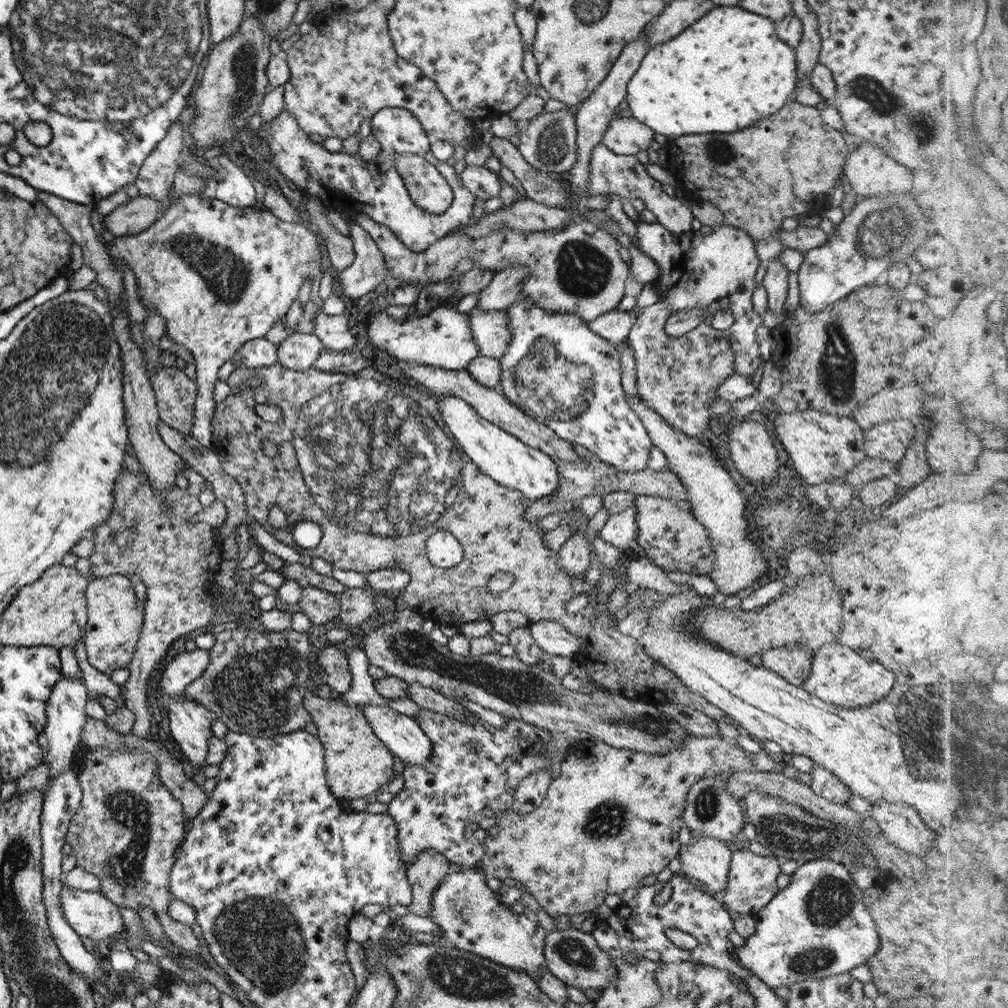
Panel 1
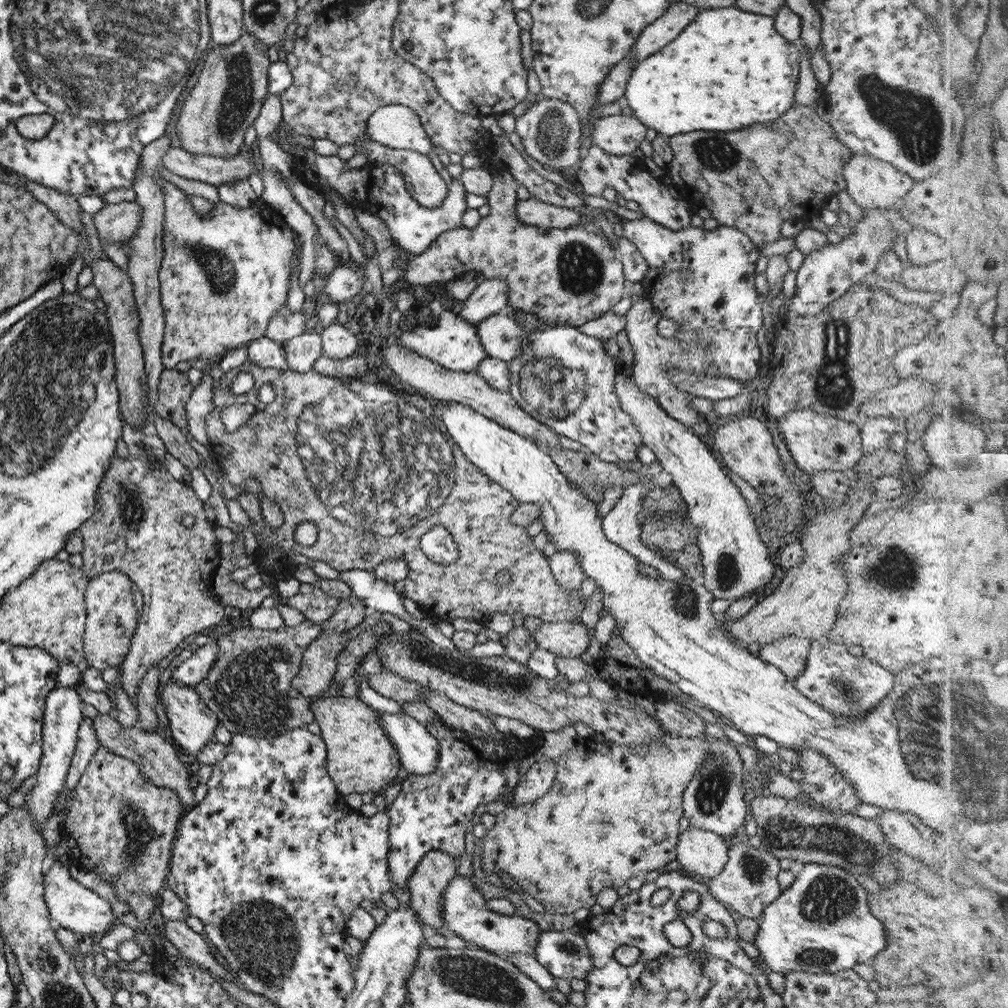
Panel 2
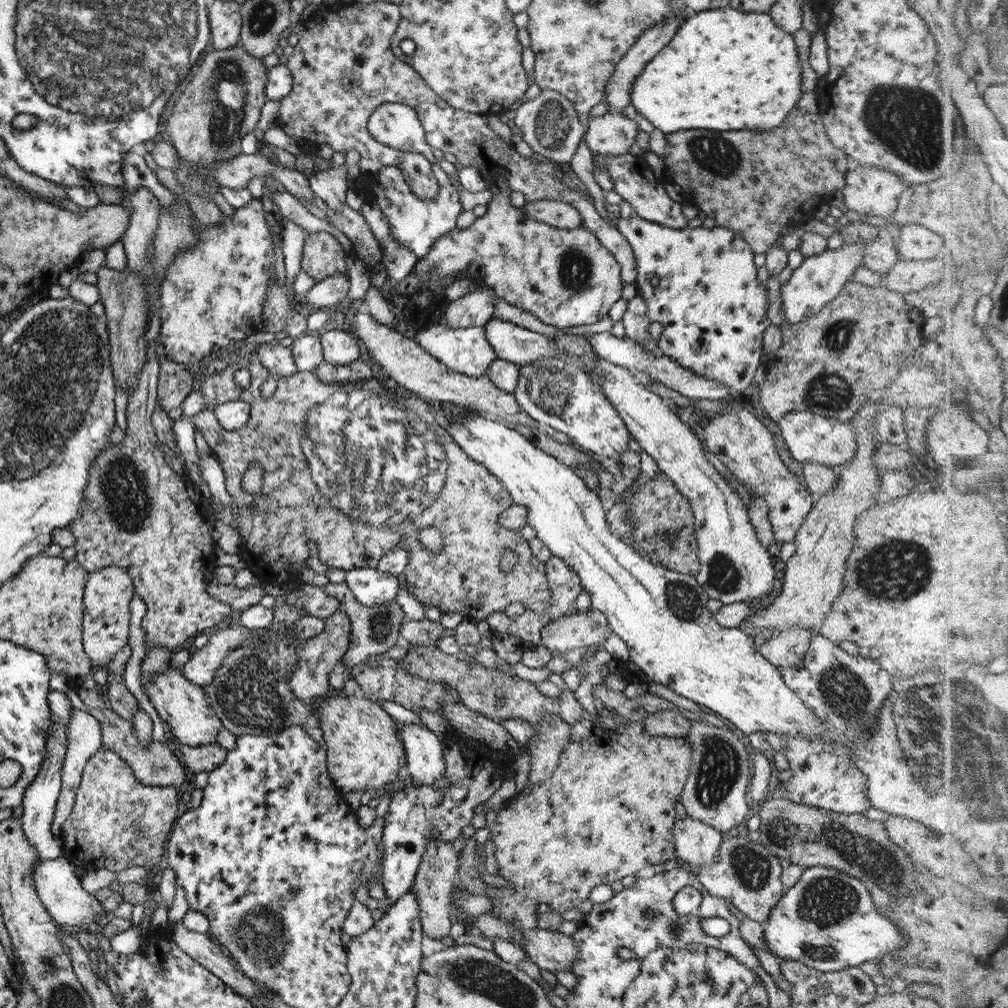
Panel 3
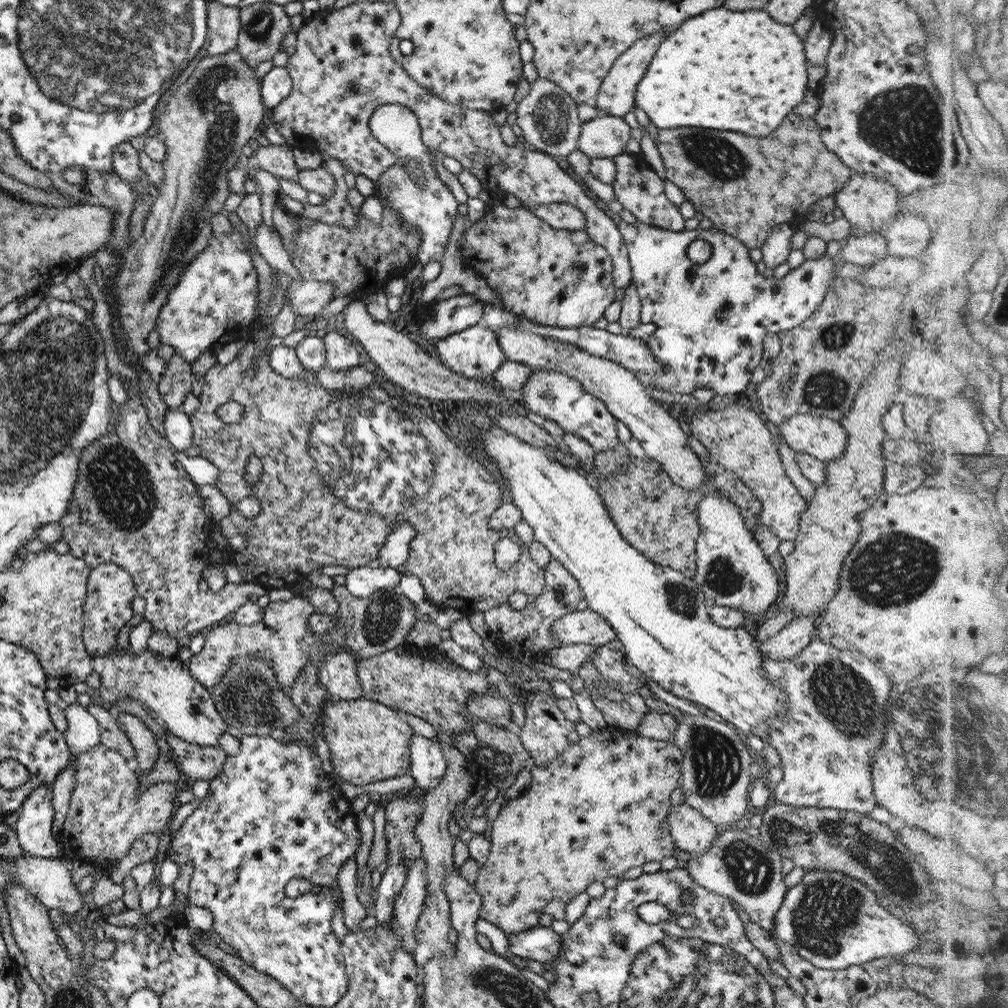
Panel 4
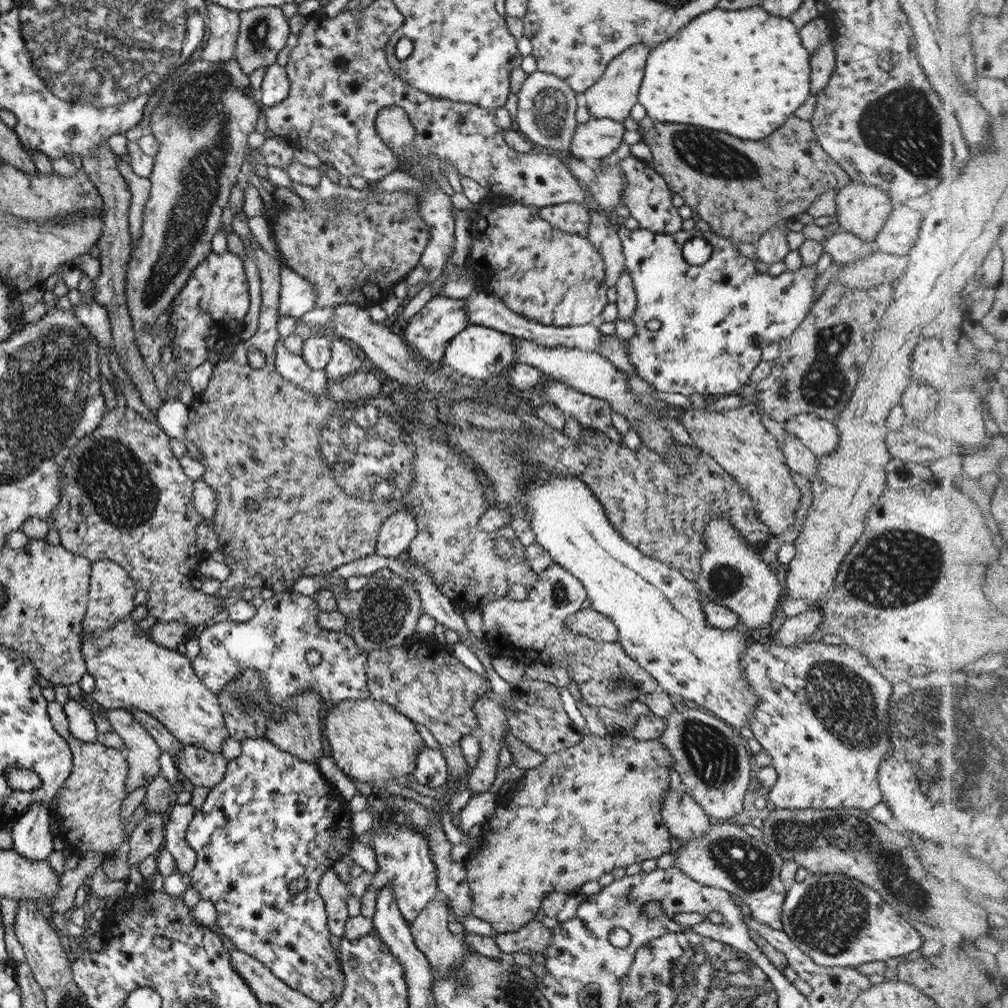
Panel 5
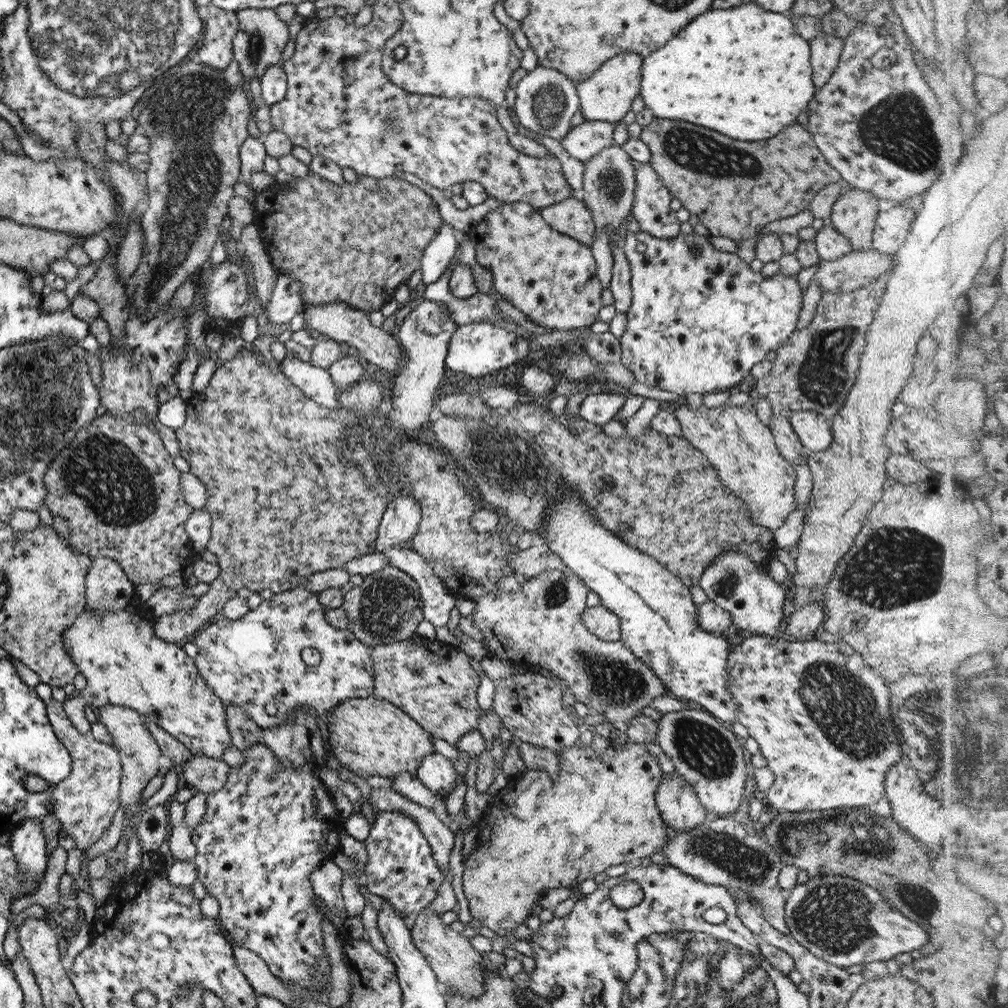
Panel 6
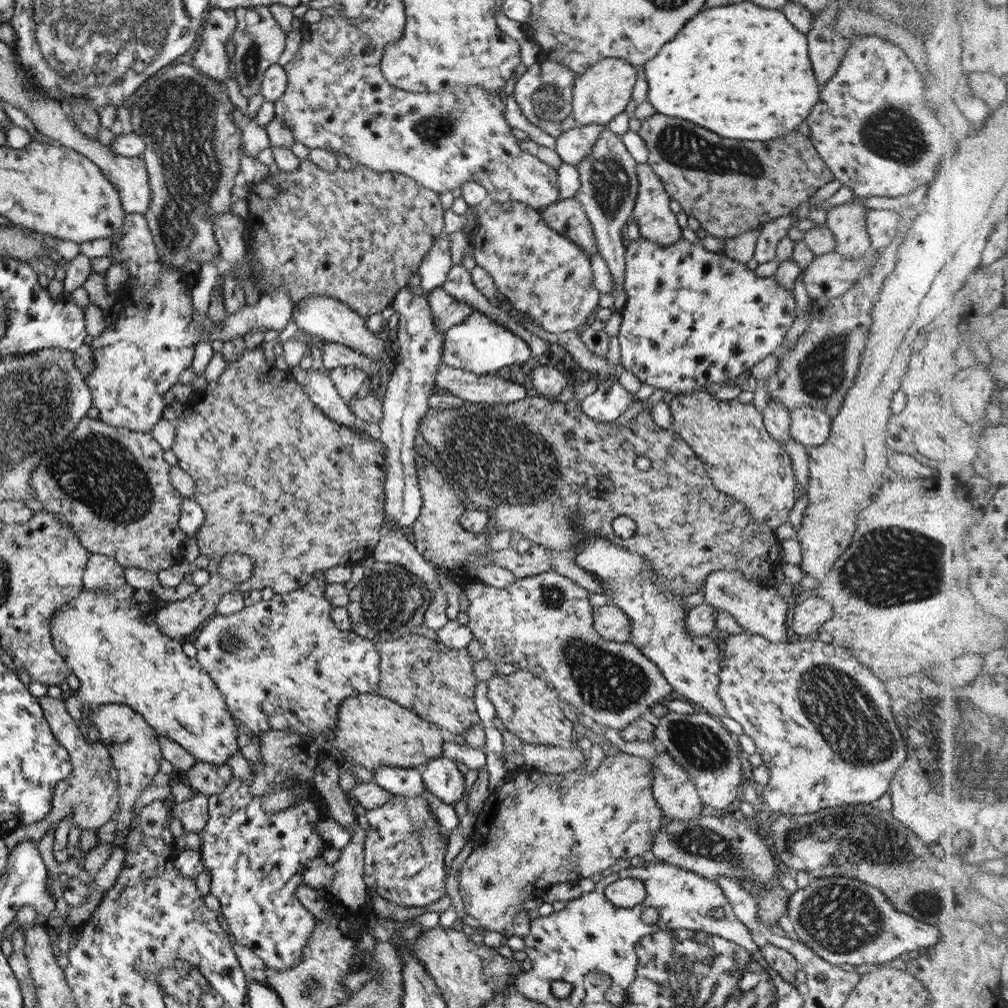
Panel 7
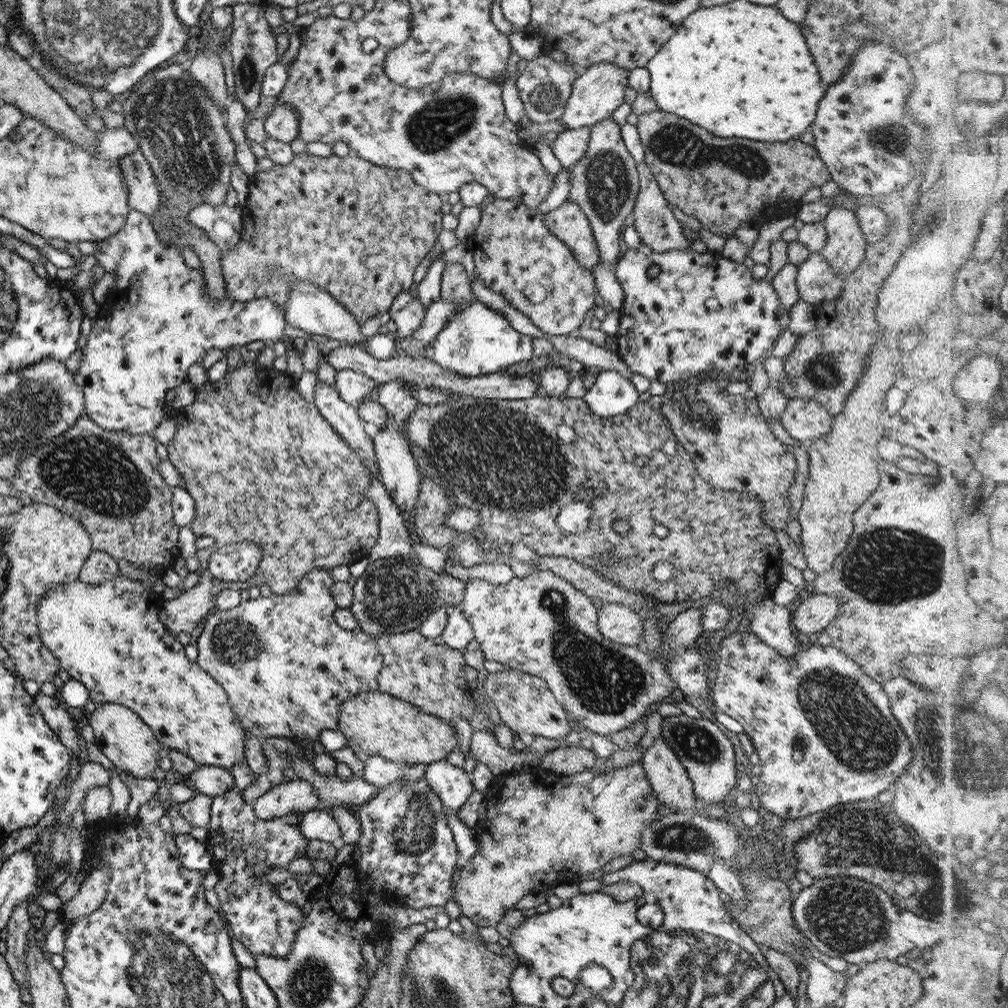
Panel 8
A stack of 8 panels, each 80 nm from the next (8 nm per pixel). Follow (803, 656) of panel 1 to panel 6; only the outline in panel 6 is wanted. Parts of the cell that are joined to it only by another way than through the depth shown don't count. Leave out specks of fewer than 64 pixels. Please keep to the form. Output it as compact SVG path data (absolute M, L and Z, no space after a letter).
M807 602L806 605L795 609L789 617L784 632L793 636L794 640L807 639L815 632L824 617L824 607L818 602Z

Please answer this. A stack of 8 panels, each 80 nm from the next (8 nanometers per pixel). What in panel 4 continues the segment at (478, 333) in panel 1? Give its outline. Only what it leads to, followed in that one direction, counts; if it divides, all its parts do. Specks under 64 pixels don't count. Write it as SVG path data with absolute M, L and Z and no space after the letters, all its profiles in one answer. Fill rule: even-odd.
M499 328L495 331L495 337L507 361L527 366L531 370L557 372L557 374L566 374L574 378L584 391L604 402L611 416L625 424L631 437L637 439L646 456L660 464L671 482L687 490L704 490L708 476L698 456L687 446L685 432L681 430L677 420L669 412L668 405L646 394L644 387L635 379L631 371L605 358L579 350L577 345L535 336L529 332L515 330L515 328ZM709 489L704 492L697 503L696 520L699 532L695 541L696 572L692 580L707 600L713 600L717 606L740 610L747 624L756 625L761 622L757 616L763 616L767 606L771 606L771 602L777 598L779 582L777 582L777 574L767 561L767 557L763 555L757 541L753 539L752 532L745 526L738 508L728 500L730 498Z

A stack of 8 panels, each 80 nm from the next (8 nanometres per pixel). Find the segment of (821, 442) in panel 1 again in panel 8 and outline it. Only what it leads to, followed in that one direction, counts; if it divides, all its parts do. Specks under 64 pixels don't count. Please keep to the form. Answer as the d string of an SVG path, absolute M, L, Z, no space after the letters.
M789 398L780 416L785 432L800 444L807 445L829 433L833 416L813 398Z

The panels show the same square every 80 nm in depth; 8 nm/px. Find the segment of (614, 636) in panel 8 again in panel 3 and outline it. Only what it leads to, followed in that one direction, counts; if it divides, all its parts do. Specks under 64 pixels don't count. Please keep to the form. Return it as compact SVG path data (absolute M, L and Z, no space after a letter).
M599 610L571 612L549 621L540 630L540 645L547 650L567 652L598 645L607 638L606 620Z

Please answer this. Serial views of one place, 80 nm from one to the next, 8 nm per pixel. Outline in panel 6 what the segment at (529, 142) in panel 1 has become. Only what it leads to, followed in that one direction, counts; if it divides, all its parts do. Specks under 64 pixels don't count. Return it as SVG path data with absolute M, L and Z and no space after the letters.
M539 65L526 73L514 88L515 104L513 105L512 112L514 114L512 116L517 117L519 128L526 128L532 134L561 141L572 127L569 122L571 116L579 109L575 84L564 74Z

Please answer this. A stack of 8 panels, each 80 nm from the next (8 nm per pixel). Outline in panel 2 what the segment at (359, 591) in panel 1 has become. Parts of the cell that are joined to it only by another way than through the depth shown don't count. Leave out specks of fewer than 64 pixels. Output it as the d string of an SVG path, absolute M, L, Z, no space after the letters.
M352 592L348 597L343 597L338 601L334 613L323 622L323 631L320 631L318 637L312 640L305 648L301 657L301 666L298 673L291 679L291 684L297 689L299 694L305 698L320 698L323 691L329 688L333 682L332 678L335 672L336 654L347 644L343 638L343 633L357 626L368 613L366 604L362 603L361 598Z

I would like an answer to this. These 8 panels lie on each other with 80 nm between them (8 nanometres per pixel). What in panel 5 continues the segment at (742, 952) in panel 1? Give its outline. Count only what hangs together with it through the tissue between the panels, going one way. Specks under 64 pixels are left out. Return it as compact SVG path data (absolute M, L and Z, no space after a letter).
M809 874L801 882L787 887L781 906L781 930L797 948L815 964L825 967L856 967L865 962L884 961L895 956L913 957L931 946L929 934L919 934L897 912L886 904L880 894L862 882L837 874Z

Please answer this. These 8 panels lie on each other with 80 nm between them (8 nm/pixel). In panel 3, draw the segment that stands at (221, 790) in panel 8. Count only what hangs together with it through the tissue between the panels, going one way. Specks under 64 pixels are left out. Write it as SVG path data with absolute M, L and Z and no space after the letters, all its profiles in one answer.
M161 719L161 723L164 732L164 739L166 740L165 742L176 750L176 752L183 755L184 762L182 765L192 774L197 774L203 771L208 773L213 770L213 768L219 767L221 762L223 762L226 750L221 745L218 745L215 742L213 744L197 746L195 748L185 746L173 739L169 726L165 720Z

